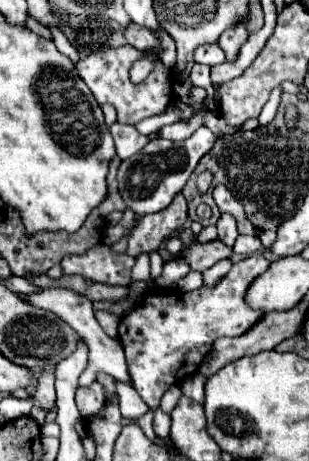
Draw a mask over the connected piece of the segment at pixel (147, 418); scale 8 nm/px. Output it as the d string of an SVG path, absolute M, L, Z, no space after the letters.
M148 410L148 412L146 412L142 418L138 418L136 422L132 422L132 420L130 420L130 424L138 424L150 440L156 440L156 434L154 434L154 430L152 430L152 420L154 420L154 412L152 412L152 410Z

